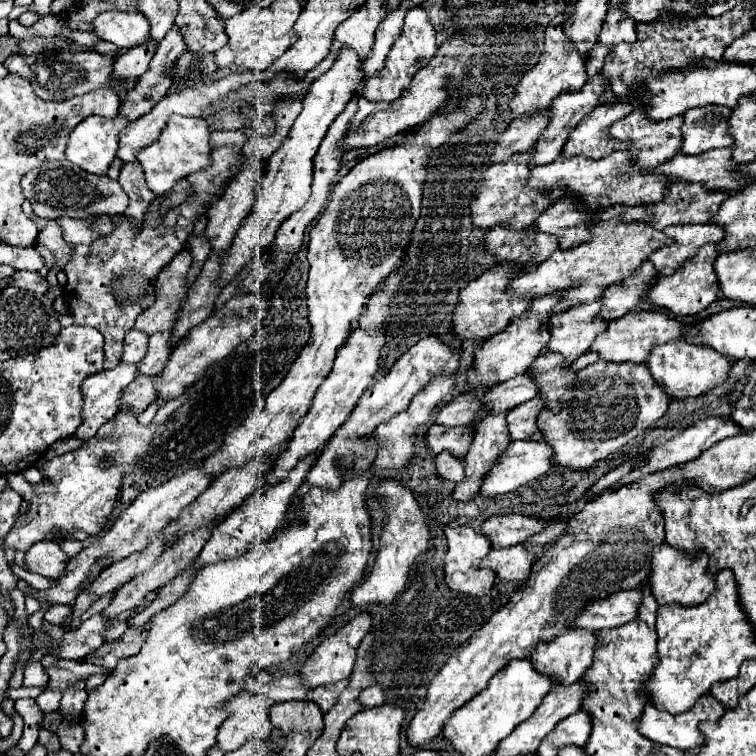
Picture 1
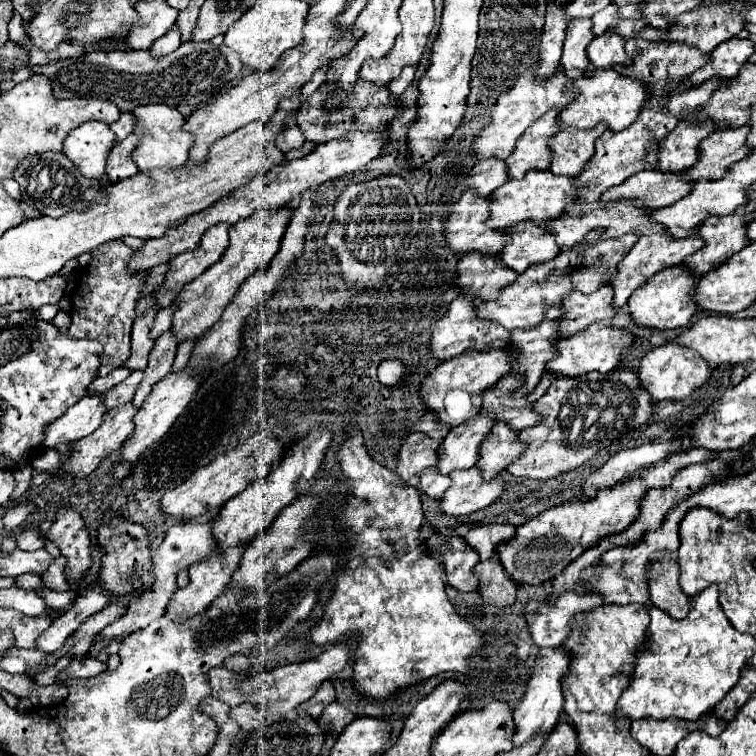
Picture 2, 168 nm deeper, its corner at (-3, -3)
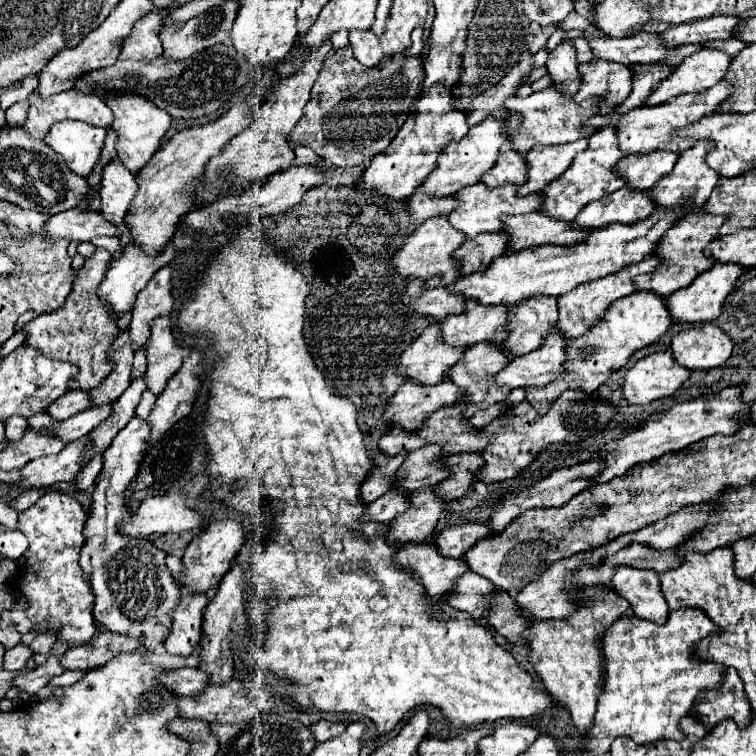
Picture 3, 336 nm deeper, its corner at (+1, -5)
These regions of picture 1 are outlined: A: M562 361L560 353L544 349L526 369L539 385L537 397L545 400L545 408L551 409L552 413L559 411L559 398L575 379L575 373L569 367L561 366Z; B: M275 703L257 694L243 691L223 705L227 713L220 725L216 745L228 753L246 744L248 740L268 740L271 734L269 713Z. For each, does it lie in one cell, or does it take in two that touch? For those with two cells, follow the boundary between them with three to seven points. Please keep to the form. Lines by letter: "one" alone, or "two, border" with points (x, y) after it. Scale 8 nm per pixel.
A: one
B: one

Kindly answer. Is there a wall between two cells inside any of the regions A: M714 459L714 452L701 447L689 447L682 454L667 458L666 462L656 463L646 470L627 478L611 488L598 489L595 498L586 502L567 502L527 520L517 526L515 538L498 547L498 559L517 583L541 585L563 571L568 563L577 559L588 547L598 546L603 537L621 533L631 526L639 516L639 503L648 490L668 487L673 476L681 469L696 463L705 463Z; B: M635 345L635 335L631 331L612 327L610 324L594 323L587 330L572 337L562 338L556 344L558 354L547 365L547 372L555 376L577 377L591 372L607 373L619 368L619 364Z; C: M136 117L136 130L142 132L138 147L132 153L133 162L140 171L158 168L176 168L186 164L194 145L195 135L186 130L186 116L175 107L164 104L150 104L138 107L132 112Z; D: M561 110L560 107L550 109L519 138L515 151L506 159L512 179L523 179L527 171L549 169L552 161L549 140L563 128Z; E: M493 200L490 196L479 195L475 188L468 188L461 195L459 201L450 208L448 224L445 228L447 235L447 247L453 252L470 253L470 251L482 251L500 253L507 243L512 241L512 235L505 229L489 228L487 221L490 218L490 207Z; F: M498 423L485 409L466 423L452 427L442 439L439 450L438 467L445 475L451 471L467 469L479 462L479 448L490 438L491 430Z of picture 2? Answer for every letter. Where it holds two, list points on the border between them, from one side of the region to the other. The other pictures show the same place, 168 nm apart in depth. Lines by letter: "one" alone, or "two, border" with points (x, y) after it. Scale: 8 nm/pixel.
A: one
B: one
C: one
D: one
E: one
F: one

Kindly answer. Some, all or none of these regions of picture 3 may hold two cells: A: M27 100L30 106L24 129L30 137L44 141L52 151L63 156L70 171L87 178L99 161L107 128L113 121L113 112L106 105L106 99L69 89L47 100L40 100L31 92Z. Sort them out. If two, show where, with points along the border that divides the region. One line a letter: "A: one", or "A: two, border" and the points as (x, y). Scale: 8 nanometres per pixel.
A: two, border (106, 129), (102, 126), (89, 124), (83, 120), (66, 118), (53, 124), (42, 140)

